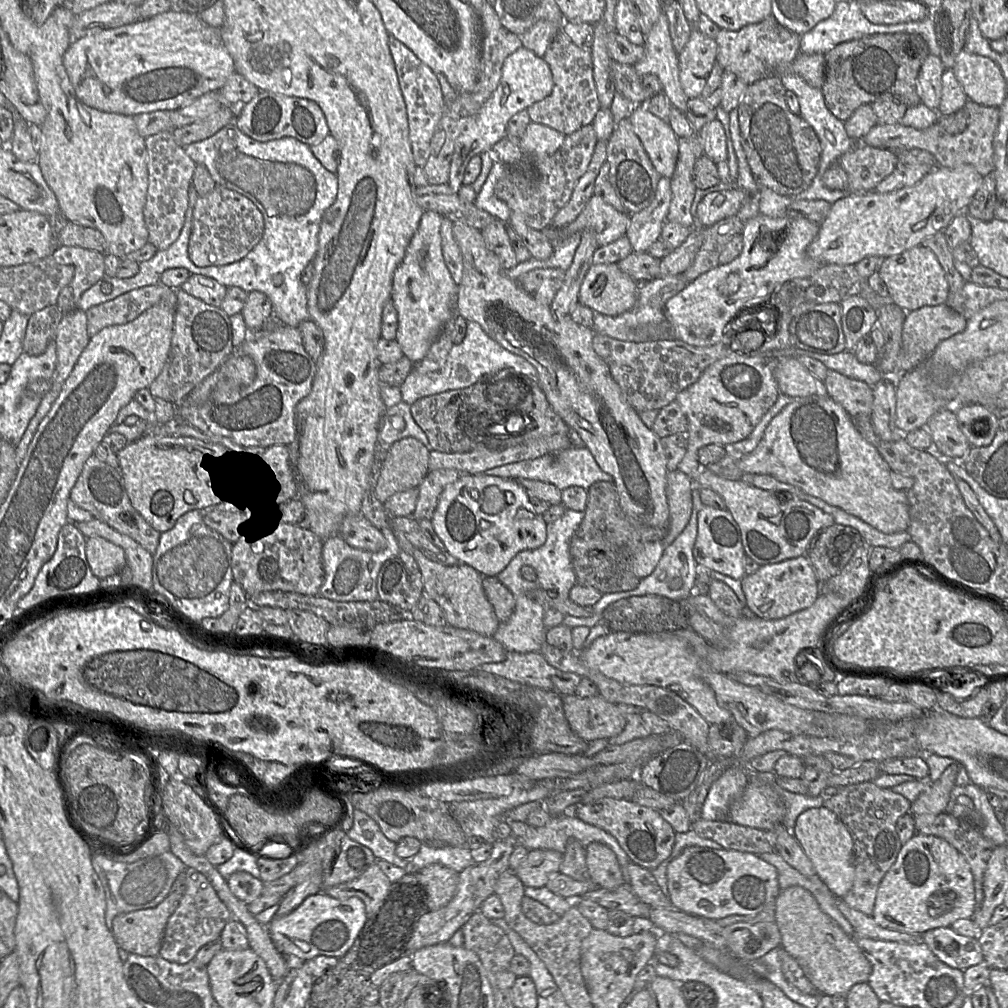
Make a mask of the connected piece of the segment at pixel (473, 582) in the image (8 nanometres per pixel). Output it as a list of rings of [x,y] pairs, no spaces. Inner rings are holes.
[[[393,532],[400,550],[409,553],[417,562],[423,578],[423,592],[440,606],[445,614],[446,623],[455,628],[493,637],[499,626],[499,621],[484,593],[482,586],[484,576],[465,564],[445,566],[431,561],[410,543],[403,532]]]

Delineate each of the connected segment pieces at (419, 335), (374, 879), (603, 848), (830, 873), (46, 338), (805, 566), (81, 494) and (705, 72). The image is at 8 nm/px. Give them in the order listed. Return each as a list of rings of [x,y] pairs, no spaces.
[[[424,211],[401,264],[393,276],[391,301],[398,314],[396,341],[404,356],[413,363],[428,353],[445,325],[456,314],[459,285],[453,280],[442,253],[441,224],[443,216],[436,211]]]
[[[374,863],[358,878],[329,888],[323,888],[321,892],[339,900],[351,897],[361,899],[365,905],[367,919],[369,919],[378,911],[391,884],[392,882],[381,868]]]
[[[592,842],[586,847],[586,866],[596,887],[613,890],[626,883],[616,854],[605,844]]]
[[[823,806],[807,809],[797,817],[792,834],[829,891],[837,898],[844,897],[854,882],[854,847],[847,827],[838,816]]]
[[[57,304],[47,306],[30,315],[23,339],[24,352],[33,356],[44,353],[49,342],[55,339],[63,315],[64,312]]]
[[[805,555],[778,563],[760,566],[752,574],[741,579],[746,606],[755,616],[764,620],[776,620],[810,607],[819,596],[820,582]]]
[[[95,454],[85,462],[81,474],[70,492],[70,499],[92,516],[139,543],[148,552],[157,549],[161,533],[155,530],[132,506],[119,469],[100,460]]]
[[[692,28],[688,43],[678,53],[679,79],[688,99],[700,97],[716,64],[718,45],[697,28]]]

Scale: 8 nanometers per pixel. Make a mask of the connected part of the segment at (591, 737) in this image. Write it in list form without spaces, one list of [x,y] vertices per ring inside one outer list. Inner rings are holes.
[[[600,694],[585,698],[566,695],[562,697],[562,704],[571,730],[588,743],[610,739],[625,727],[621,706],[608,702]]]

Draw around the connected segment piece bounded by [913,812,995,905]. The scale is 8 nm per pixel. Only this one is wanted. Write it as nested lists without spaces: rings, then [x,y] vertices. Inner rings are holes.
[[[952,814],[913,815],[913,818],[916,833],[942,838],[964,856],[973,875],[975,899],[979,905],[983,900],[984,873],[995,845],[978,828],[961,822]]]

